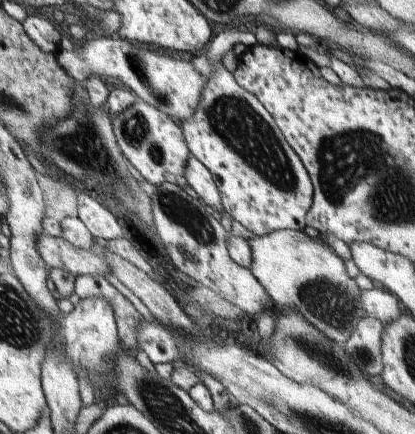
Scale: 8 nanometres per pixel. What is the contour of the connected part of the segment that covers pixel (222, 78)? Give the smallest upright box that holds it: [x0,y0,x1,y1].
[179,28,314,236]

